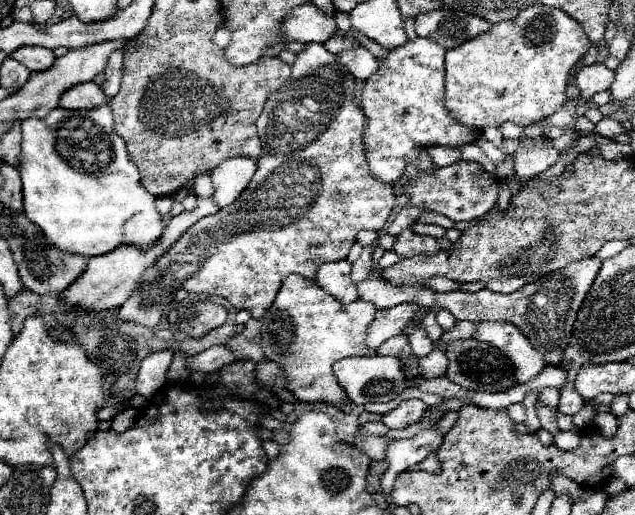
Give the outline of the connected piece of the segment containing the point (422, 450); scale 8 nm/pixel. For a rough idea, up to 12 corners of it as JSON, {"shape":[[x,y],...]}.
{"shape":[[433,428],[409,440],[391,440],[381,476],[385,494],[397,474],[437,450],[443,436]]}

